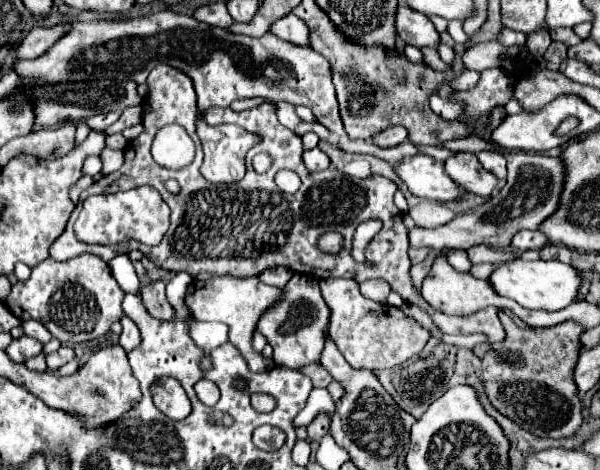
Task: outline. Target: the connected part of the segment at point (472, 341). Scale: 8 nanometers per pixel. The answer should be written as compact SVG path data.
M443 334L443 340L445 340L447 344L465 346L465 348L469 348L469 350L473 350L473 348L479 346L479 344L489 342L485 334L469 334L469 336L447 336L447 334Z

